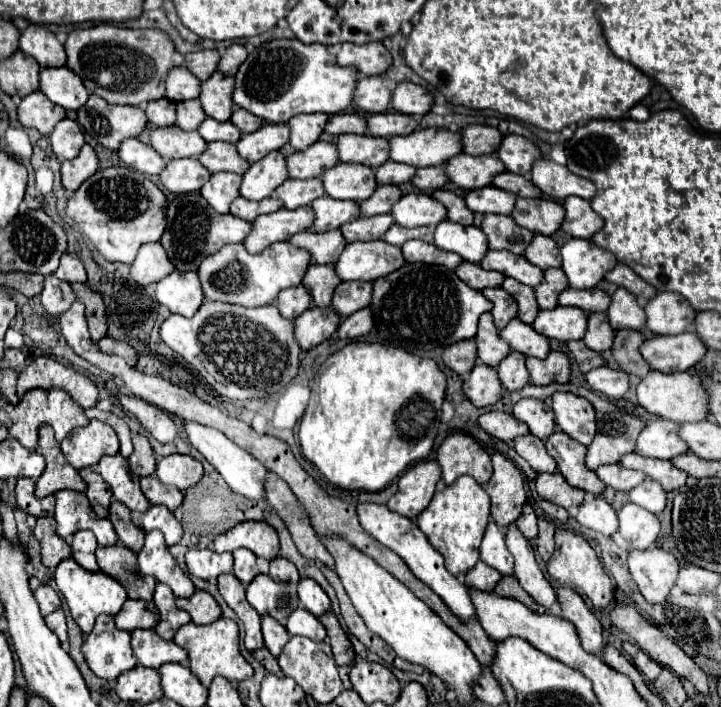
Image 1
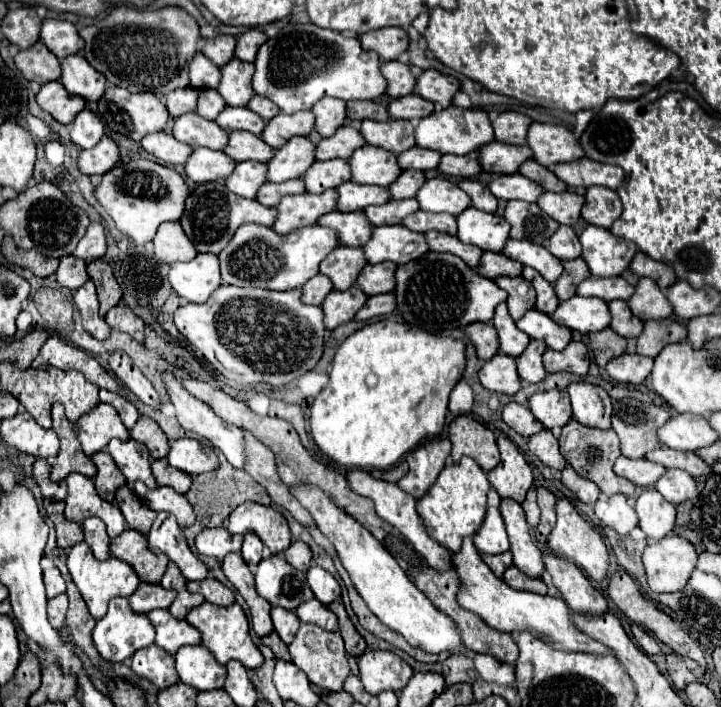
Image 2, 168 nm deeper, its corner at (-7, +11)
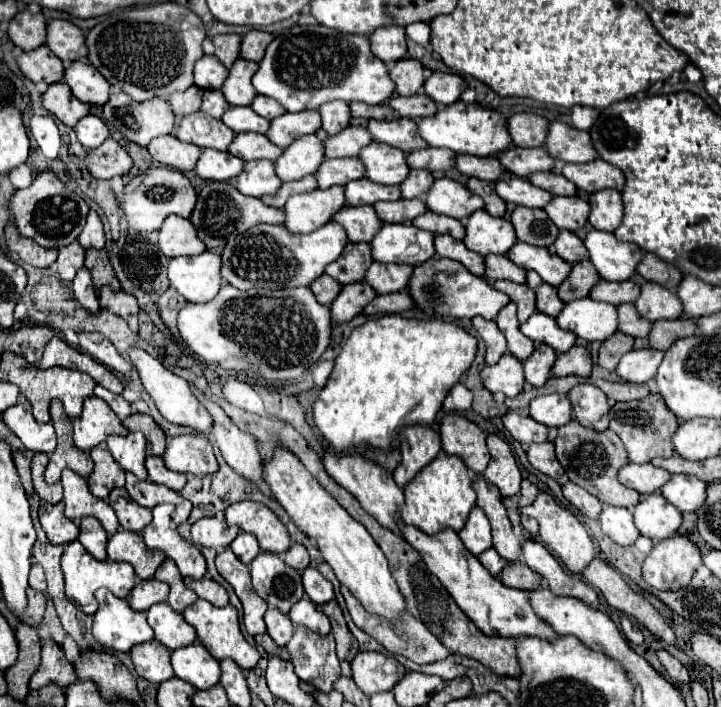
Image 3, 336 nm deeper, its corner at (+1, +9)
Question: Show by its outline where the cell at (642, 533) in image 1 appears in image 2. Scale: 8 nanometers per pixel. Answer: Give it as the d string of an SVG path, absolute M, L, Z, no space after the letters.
M646 489L636 499L636 513L640 519L640 529L652 541L666 537L674 529L676 505L666 501L656 489Z

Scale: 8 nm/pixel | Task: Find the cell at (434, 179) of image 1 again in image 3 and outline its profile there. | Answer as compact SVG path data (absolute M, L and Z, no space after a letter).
M456 155L456 169L468 177L482 181L496 181L504 167L494 157L476 157L476 155Z

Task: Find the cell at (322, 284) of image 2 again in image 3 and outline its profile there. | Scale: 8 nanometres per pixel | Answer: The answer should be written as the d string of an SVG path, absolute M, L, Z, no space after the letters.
M322 275L322 277L318 277L318 279L310 285L310 289L312 289L312 293L314 293L314 297L316 297L318 303L330 305L332 299L340 293L342 287L340 287L340 283L334 281L330 275Z

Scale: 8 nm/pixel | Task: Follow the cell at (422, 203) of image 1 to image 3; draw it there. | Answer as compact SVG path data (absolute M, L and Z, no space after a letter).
M444 177L444 179L436 179L432 183L432 187L428 189L424 203L430 211L440 213L440 215L448 215L454 219L466 219L470 217L474 211L482 209L482 199L478 195L472 195L464 185Z

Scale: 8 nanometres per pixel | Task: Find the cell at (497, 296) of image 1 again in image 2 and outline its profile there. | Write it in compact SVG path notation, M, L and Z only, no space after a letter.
M498 277L494 279L504 291L508 291L510 315L518 321L528 309L536 305L536 291L524 277Z

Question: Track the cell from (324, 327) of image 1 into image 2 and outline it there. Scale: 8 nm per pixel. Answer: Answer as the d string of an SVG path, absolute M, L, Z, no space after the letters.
M356 285L346 291L332 291L322 303L326 329L336 329L338 325L354 319L354 315L366 303L366 299L366 293L362 293L362 289L358 289Z

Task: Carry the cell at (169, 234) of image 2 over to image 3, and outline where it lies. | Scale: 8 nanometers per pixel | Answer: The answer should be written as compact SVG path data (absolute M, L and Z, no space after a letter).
M176 215L166 217L158 229L158 247L168 259L182 255L200 255L206 249L206 245L198 239L192 223Z

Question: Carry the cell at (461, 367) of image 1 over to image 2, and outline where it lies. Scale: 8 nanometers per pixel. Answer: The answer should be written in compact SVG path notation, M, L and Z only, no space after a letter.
M470 323L466 329L466 335L472 339L476 351L478 351L478 357L482 361L488 361L490 357L494 357L498 353L498 331L494 329L492 323Z

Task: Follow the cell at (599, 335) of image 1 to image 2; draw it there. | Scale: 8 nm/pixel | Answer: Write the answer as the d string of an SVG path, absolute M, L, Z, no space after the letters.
M612 301L610 305L610 313L612 313L612 329L622 335L622 337L638 337L642 333L644 323L632 315L630 307L626 301Z

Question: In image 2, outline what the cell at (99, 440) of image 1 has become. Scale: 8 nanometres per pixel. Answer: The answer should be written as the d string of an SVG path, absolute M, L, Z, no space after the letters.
M100 403L94 409L90 409L88 413L84 413L74 423L74 431L80 439L82 451L86 455L92 455L96 451L106 449L108 441L114 439L114 437L118 437L122 441L130 439L128 429L124 427L120 415L108 403Z

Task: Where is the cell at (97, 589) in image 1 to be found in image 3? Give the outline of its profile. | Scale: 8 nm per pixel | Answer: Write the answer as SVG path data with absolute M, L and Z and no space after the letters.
M72 541L64 547L62 573L64 573L64 581L66 581L66 597L70 601L74 601L78 605L78 609L88 615L94 615L94 611L98 611L98 601L94 597L96 589L106 587L116 597L126 597L136 583L136 575L134 575L134 569L130 567L130 563L118 563L118 561L110 561L110 559L96 561L90 553L86 553L86 549L82 547L80 541Z

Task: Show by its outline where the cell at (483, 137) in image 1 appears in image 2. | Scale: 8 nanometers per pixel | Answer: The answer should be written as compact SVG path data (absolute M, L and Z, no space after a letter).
M516 111L500 113L498 119L492 121L496 141L510 143L510 145L526 145L526 133L528 133L530 123L532 119L528 115L522 115Z

